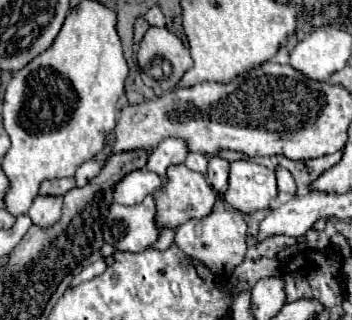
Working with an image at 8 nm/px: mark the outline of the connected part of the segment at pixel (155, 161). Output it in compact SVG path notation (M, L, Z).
M168 137L166 141L160 141L150 157L148 157L148 169L158 173L160 177L166 175L166 167L170 165L178 165L178 163L184 163L186 161L186 155L188 155L188 145L186 141L182 139L176 139L176 137Z

